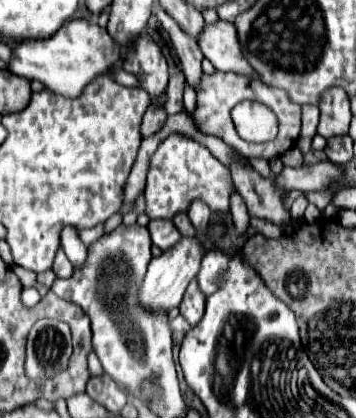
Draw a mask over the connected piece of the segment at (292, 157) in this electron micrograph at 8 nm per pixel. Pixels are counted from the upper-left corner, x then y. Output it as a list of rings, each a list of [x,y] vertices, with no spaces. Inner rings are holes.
[[[295,145],[293,149],[287,149],[285,153],[281,153],[281,161],[283,161],[283,165],[299,167],[299,165],[303,163],[303,153],[301,153],[301,149]]]

